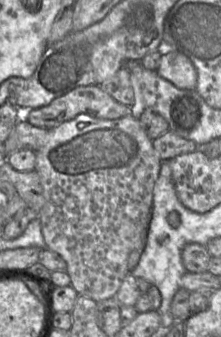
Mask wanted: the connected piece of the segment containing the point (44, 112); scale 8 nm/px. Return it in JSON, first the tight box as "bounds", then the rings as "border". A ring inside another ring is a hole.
{"bounds":[22,85,137,129],"border":[[[87,85],[72,89],[47,106],[23,111],[22,118],[35,127],[52,129],[79,114],[114,120],[137,113],[137,108],[119,103],[100,86]]]}

